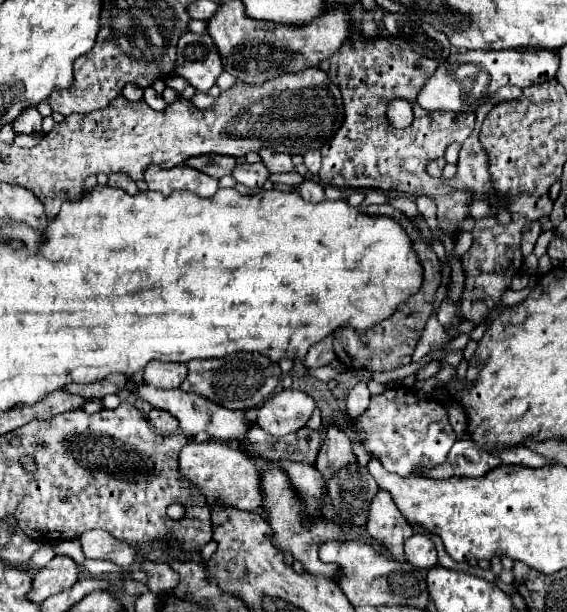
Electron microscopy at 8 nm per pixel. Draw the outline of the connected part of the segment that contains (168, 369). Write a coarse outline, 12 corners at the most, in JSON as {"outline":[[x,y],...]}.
{"outline":[[153,361],[143,379],[161,389],[173,389],[187,375],[185,363]]}

